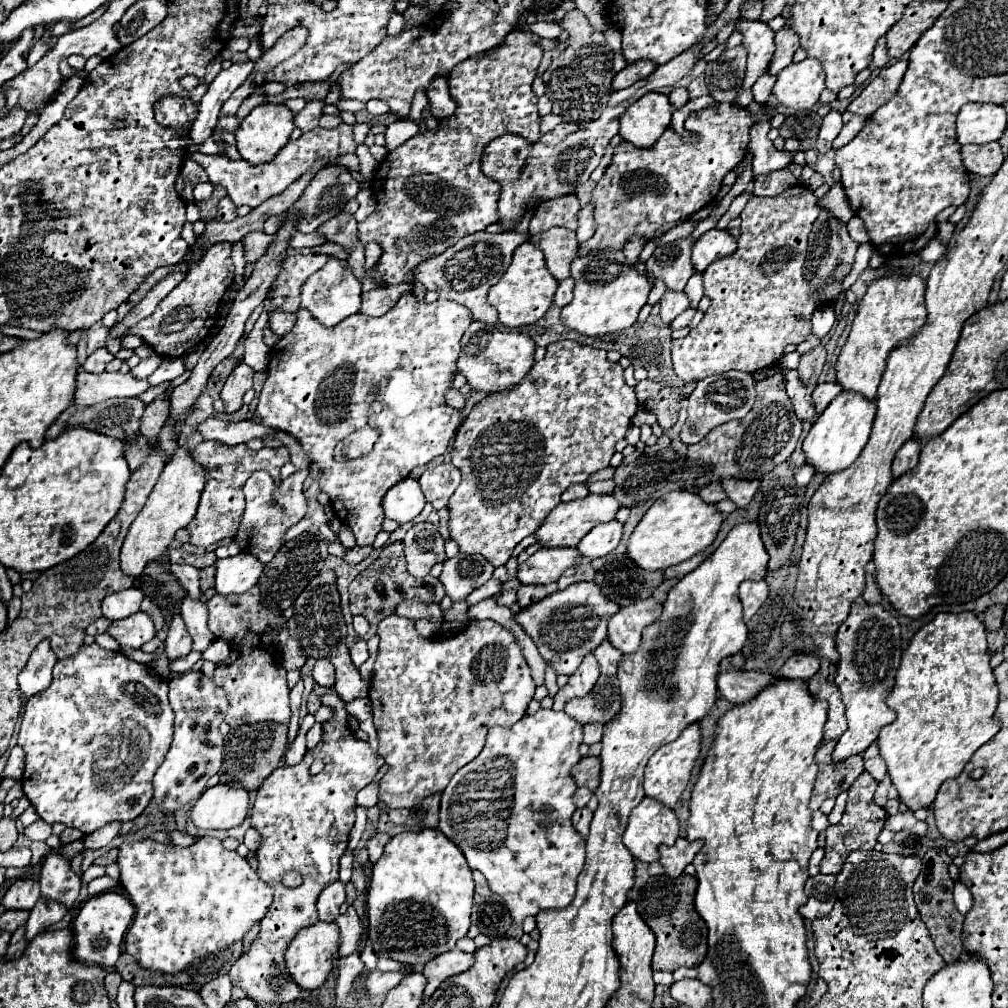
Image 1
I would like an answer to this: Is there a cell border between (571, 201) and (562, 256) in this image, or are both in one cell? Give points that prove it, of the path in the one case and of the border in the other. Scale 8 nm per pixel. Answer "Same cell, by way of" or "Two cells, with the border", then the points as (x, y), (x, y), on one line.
Two cells, with the border (530, 235), (542, 234), (543, 232), (547, 232), (547, 230), (550, 230), (554, 227), (568, 228), (569, 230), (576, 232)

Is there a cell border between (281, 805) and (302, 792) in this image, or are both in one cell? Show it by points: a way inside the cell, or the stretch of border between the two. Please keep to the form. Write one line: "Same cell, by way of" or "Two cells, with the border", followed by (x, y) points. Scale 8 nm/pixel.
Same cell, by way of (294, 801)

